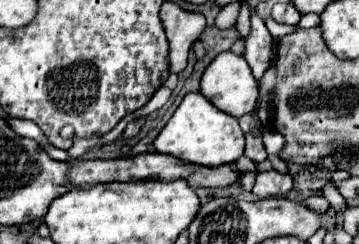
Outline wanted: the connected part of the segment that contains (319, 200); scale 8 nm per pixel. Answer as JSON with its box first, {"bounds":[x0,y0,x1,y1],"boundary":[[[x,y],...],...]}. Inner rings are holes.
{"bounds":[304,195,330,213],"boundary":[[[315,195],[304,200],[304,203],[316,213],[324,213],[330,207],[327,199],[322,195]]]}

